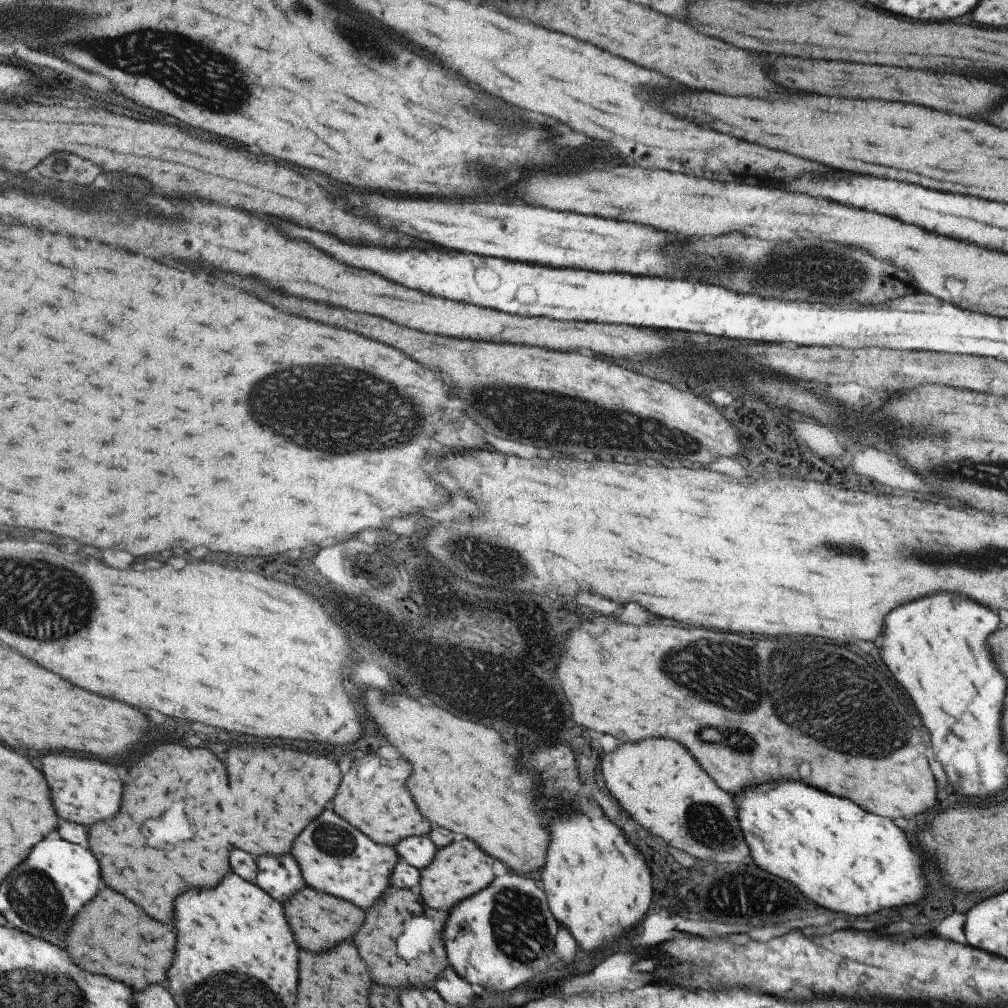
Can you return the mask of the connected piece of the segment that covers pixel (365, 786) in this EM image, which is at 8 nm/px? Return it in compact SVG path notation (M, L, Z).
M367 754L353 760L351 768L339 782L333 796L333 812L373 842L394 847L409 836L426 836L429 824L419 816L411 796L405 790L405 780L411 774L407 762L389 762L377 754Z

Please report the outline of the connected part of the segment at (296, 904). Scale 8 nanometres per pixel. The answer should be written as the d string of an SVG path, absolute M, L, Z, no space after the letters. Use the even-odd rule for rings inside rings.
M309 886L301 888L297 894L293 894L287 902L281 902L280 905L295 942L307 952L327 952L341 940L351 940L364 920L364 911L351 905L351 902L317 892Z

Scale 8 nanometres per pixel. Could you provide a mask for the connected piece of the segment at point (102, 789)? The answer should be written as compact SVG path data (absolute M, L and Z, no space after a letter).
M45 754L39 758L39 762L41 762L41 774L45 776L45 782L53 796L53 808L61 820L89 828L97 824L97 820L103 822L113 818L115 812L119 810L123 782L115 766L99 760L65 756L65 754Z

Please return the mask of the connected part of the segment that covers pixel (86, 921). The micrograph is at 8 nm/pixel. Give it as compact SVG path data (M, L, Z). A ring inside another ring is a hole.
M105 886L97 890L97 894L76 912L75 918L65 938L61 940L61 948L73 957L73 962L79 962L79 966L93 974L103 974L107 978L119 980L121 984L141 990L149 984L163 985L165 970L171 964L173 958L173 940L163 940L159 936L153 936L153 944L145 947L143 928L173 928L171 924L157 924L149 916L139 910L133 902L127 902L121 894L107 890Z

